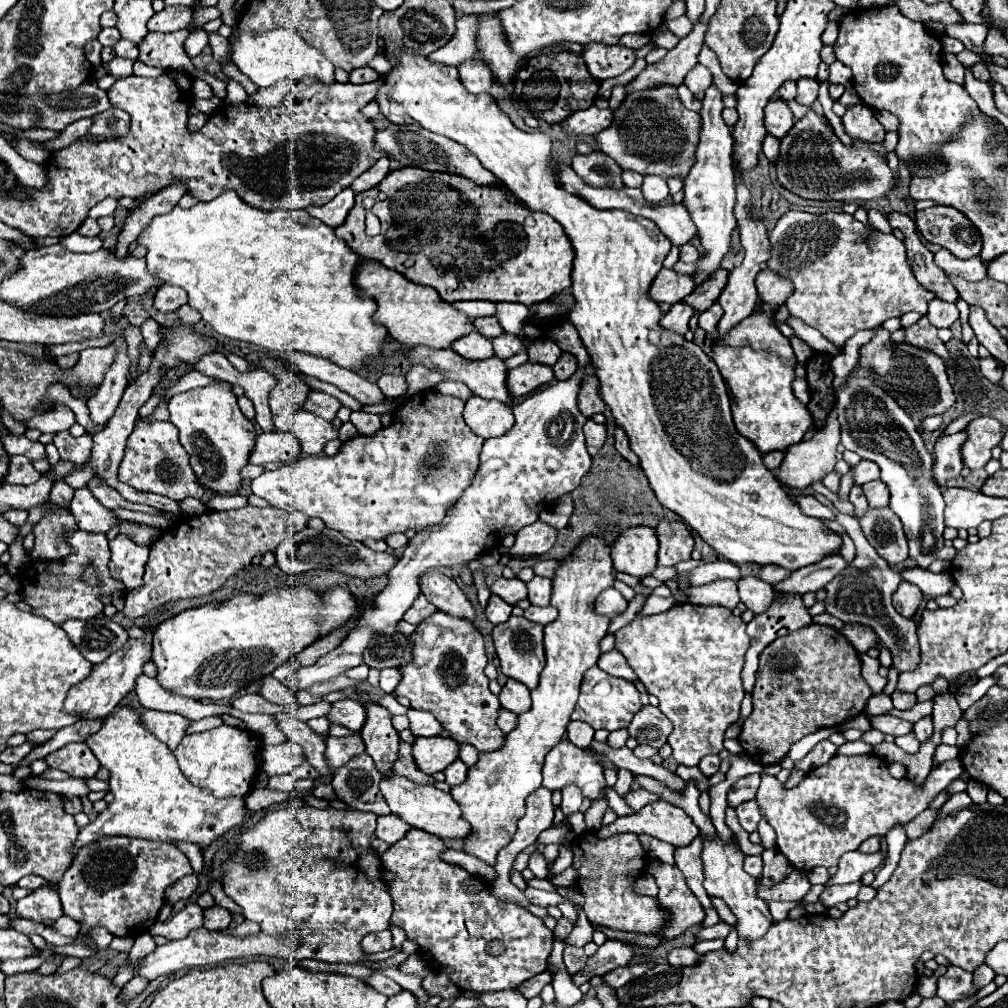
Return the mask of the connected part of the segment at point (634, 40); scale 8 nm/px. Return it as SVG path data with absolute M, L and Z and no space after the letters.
M628 34L628 36L622 36L618 42L628 48L642 48L650 42L650 34Z

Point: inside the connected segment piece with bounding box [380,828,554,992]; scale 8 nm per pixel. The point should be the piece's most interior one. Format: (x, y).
(483, 944)

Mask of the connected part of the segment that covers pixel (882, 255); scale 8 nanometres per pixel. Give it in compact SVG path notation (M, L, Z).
M800 210L786 212L770 232L772 256L766 266L778 276L792 280L794 284L794 292L786 300L786 308L792 316L820 330L822 336L830 340L836 348L842 348L846 340L852 338L858 330L876 328L892 316L902 316L912 310L924 314L928 310L928 302L934 298L934 294L922 288L914 278L912 268L906 260L906 248L902 240L898 240L894 234L884 234L880 230L876 230L876 236L872 236L872 240L864 240L860 232L864 232L864 224L860 224L852 214L808 214Z

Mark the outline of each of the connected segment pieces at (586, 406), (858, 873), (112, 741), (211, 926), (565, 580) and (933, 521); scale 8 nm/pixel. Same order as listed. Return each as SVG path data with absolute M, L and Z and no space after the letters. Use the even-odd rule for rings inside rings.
M596 376L584 378L582 390L578 394L578 408L580 408L580 412L584 412L586 418L590 418L592 414L598 414L598 412L606 410L604 400L600 400L600 388L598 388Z
M848 852L840 858L837 872L830 878L830 882L826 886L832 884L848 884L848 882L858 882L862 878L864 872L868 870L876 870L878 866L882 866L882 858L884 854L876 852L876 854L862 854L862 852Z
M118 706L116 712L112 712L108 718L102 718L102 728L86 738L88 748L94 752L94 756L100 760L100 764L110 772L110 792L114 794L114 802L108 804L108 810L98 814L94 822L90 822L86 828L80 828L76 844L72 844L70 852L76 856L76 850L108 836L126 836L126 838L148 838L148 840L160 840L160 842L194 842L202 848L206 848L214 838L228 832L232 826L244 824L244 798L236 800L218 800L208 790L192 786L184 774L180 772L178 760L174 752L158 740L148 728L142 726L142 712L132 706Z
M218 904L204 910L204 926L208 930L224 930L224 928L228 928L230 920L232 920L230 912Z
M588 538L562 562L552 578L552 606L560 614L554 622L544 626L546 666L540 674L540 684L532 690L532 708L518 716L518 724L504 736L504 744L498 750L480 754L478 762L468 768L468 780L450 790L450 796L460 804L464 820L470 824L470 834L462 840L464 852L490 866L494 866L498 850L512 840L516 822L524 816L526 796L542 784L544 756L548 748L554 748L566 734L582 676L598 662L598 644L606 636L610 622L592 612L596 596L614 582L610 546L598 538Z
M852 378L848 386L838 388L836 394L836 410L838 410L838 420L842 428L842 444L846 450L856 452L864 460L872 460L880 466L880 480L888 484L890 488L890 508L896 512L896 516L904 524L904 532L908 538L910 546L910 558L916 562L918 568L928 570L928 566L936 560L936 552L944 546L944 498L942 498L942 488L934 484L932 480L932 452L926 450L924 440L910 416L902 412L902 408L878 386L874 386L870 380L864 378Z

